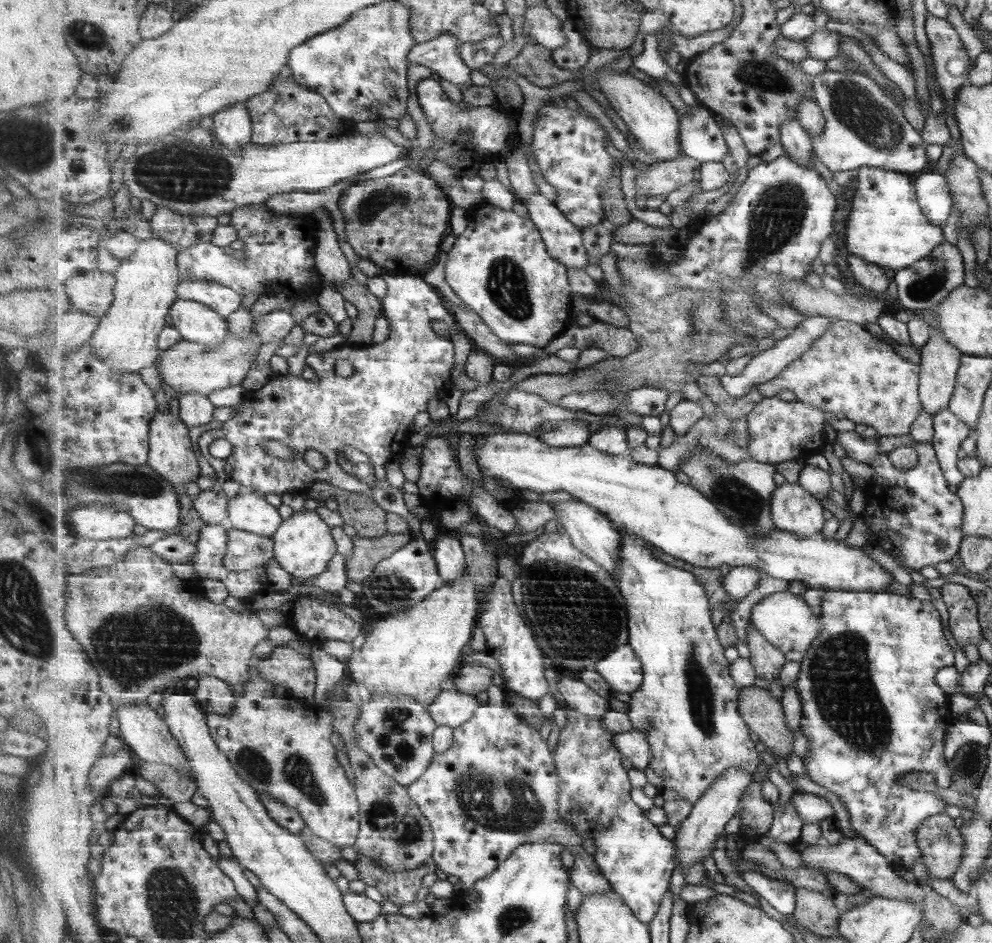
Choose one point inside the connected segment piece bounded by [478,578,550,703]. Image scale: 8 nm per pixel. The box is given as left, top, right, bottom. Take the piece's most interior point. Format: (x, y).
(510, 640)

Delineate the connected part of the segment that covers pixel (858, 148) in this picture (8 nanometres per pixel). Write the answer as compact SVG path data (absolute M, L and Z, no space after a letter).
M824 71L811 76L811 83L826 121L825 133L811 140L816 157L832 173L857 170L861 166L903 174L925 172L924 140L905 122L901 110L881 92L877 83L866 75L853 75L847 71Z

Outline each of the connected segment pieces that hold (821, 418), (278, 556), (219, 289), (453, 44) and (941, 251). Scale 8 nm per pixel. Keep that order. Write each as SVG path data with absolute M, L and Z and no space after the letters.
M775 395L763 397L761 402L746 416L750 442L750 456L753 460L776 465L786 460L807 458L821 454L828 442L825 440L825 411L811 406L801 399L795 401L781 400Z
M315 510L293 511L291 516L281 523L272 539L274 540L274 558L281 569L291 577L295 577L295 581L311 581L324 574L330 568L331 560L338 553L332 527Z
M182 280L176 291L178 298L205 303L225 318L242 307L242 294L215 281Z
M445 33L429 42L416 43L410 54L410 61L426 66L436 77L456 84L463 90L472 86L472 68L462 59L460 45L459 38Z
M943 241L937 248L929 253L929 256L917 260L907 266L896 270L891 278L891 286L896 286L896 302L909 310L921 310L937 306L950 290L961 285L964 277L964 266L962 256L955 245L949 245Z

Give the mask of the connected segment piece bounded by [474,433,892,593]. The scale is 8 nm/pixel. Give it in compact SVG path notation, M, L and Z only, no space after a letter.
M492 433L476 436L476 459L483 475L497 479L506 487L514 490L532 490L544 497L548 492L565 490L574 500L581 501L607 515L620 532L641 536L643 540L654 544L660 551L701 568L719 568L730 566L739 568L749 566L763 573L787 582L802 581L807 589L824 589L826 591L853 590L854 592L889 592L892 577L869 556L862 548L849 547L843 541L834 538L829 541L820 532L811 538L798 534L774 530L768 536L748 536L745 528L734 523L713 504L700 490L691 484L677 480L675 471L661 466L647 466L633 459L630 453L610 455L591 446L589 443L580 447L557 448L547 446L537 434L527 433Z

